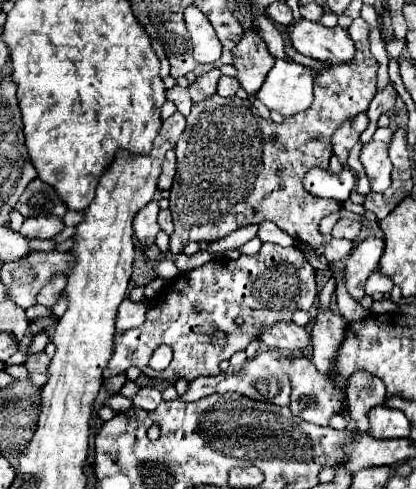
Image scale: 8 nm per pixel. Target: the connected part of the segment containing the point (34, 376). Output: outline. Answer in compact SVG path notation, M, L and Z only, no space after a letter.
M43 351L27 357L25 367L27 367L29 373L31 373L31 383L38 389L41 389L48 380L50 360L51 359L47 357L47 353L43 353Z

